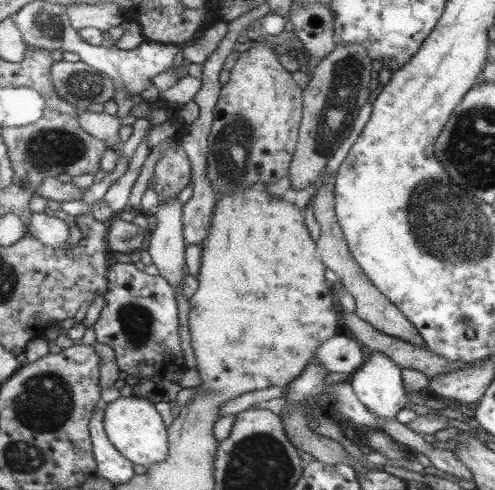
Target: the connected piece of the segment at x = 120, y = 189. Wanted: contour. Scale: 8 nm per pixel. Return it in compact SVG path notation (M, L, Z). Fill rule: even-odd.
M147 134L142 137L142 140L137 145L131 157L131 163L128 164L125 172L107 188L102 197L103 203L111 209L113 215L118 211L127 209L128 197L132 185L135 183L140 172L140 167L150 150L147 144L145 144L146 137Z

